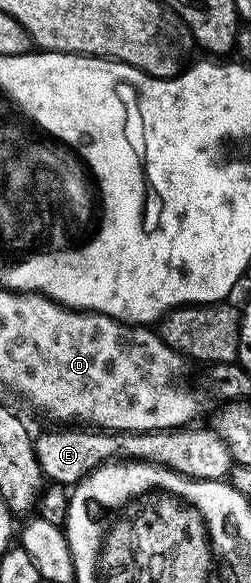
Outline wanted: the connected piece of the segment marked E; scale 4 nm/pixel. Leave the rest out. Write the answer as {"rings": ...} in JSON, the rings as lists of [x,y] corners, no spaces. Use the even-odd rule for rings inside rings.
{"rings":[[[53,426],[50,432],[37,432],[33,449],[46,481],[57,486],[72,486],[91,474],[101,464],[120,458],[122,461],[144,460],[146,464],[161,464],[196,480],[225,480],[235,463],[227,442],[212,427],[186,426],[168,432],[126,432],[114,434],[108,430],[90,430],[85,426]]]}

